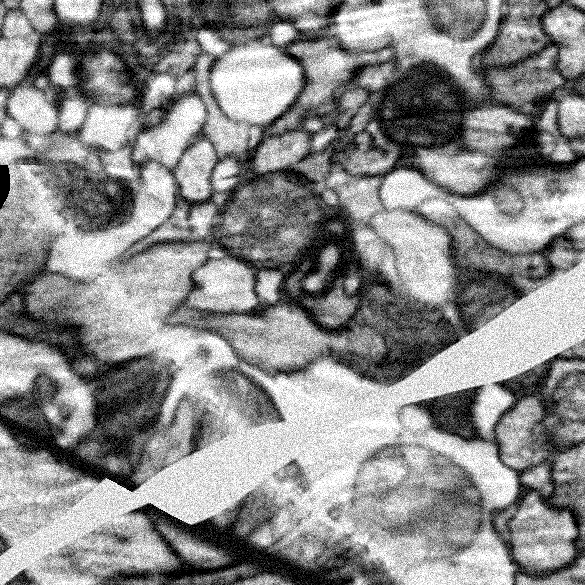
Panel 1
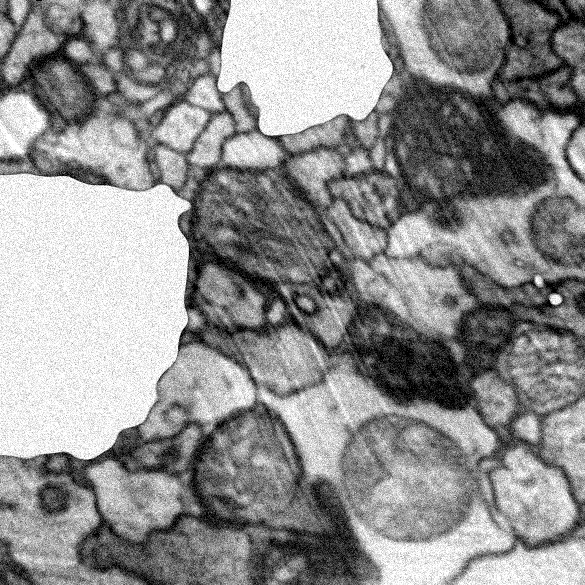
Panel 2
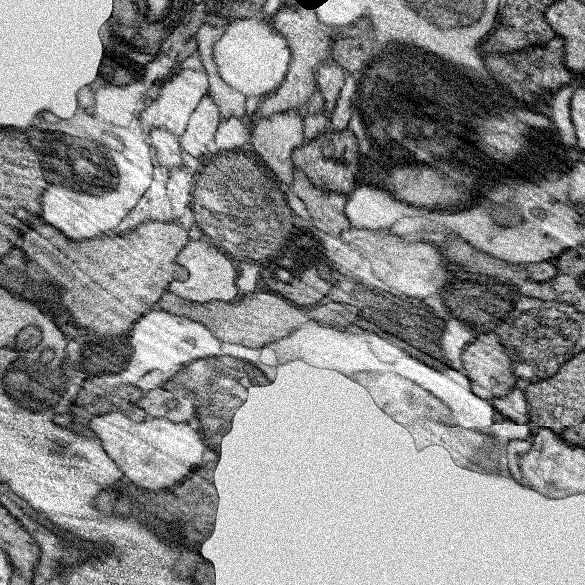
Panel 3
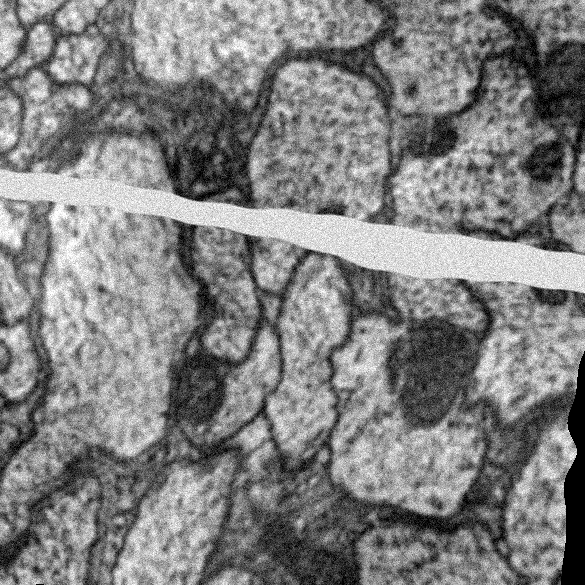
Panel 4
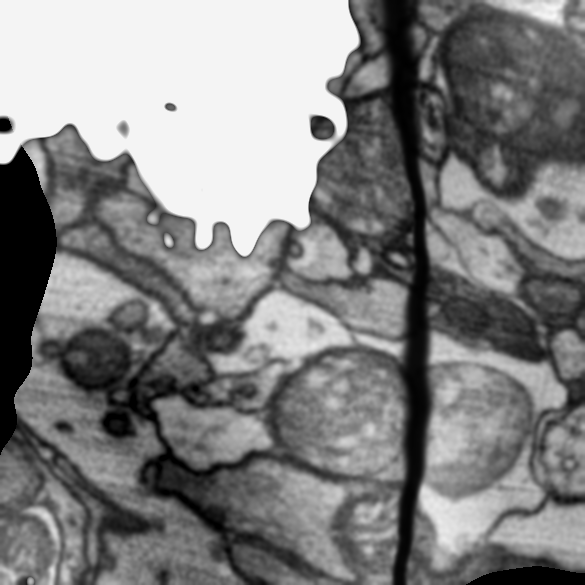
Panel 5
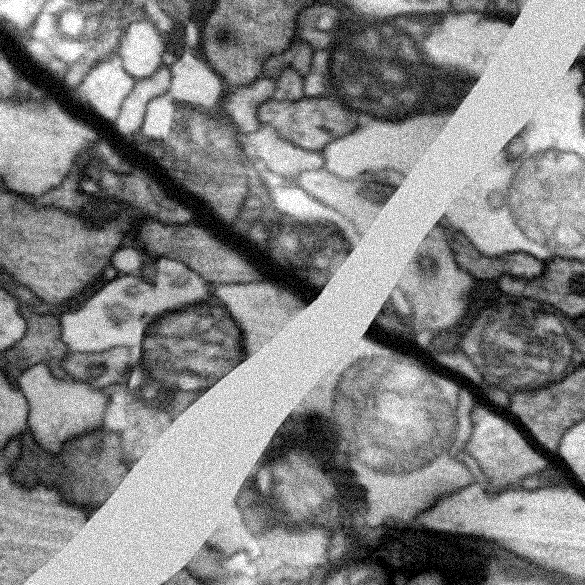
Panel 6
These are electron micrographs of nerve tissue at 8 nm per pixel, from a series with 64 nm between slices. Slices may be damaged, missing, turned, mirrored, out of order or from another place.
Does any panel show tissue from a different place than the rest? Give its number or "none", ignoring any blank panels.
4

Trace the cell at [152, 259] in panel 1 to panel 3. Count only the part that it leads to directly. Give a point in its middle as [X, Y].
[115, 281]

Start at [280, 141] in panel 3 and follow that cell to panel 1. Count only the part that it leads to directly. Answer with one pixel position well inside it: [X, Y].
[282, 157]

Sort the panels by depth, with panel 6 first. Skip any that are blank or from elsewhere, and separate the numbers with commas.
6, 2, 5, 3, 1

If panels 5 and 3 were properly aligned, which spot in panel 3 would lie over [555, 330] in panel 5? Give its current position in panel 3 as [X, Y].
[470, 338]

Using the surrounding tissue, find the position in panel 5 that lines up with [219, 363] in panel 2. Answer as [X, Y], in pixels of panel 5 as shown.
[306, 308]

